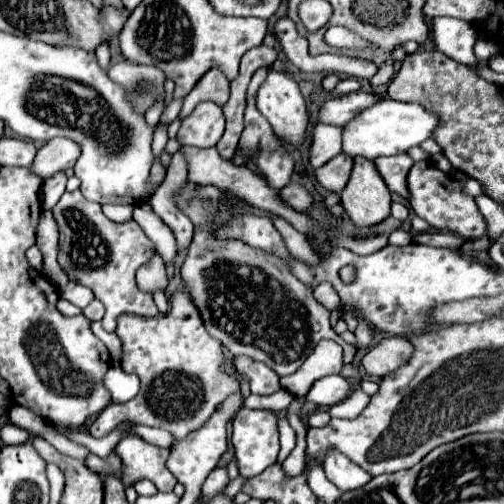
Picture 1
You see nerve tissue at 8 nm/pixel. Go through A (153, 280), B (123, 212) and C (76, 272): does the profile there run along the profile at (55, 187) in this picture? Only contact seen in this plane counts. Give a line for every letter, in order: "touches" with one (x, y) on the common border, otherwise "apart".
A: apart
B: apart
C: touches (58, 200)

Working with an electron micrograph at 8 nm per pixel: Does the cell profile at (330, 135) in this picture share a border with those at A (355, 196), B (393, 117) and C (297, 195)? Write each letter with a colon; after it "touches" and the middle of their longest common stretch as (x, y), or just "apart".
A: apart
B: touches (341, 140)
C: apart

